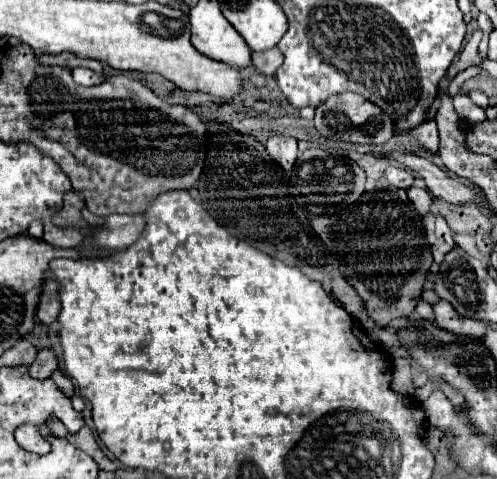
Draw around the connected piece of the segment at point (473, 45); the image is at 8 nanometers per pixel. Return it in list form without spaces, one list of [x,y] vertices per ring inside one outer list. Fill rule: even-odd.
[[[477,30],[477,32],[473,32],[473,36],[471,36],[471,40],[467,42],[467,46],[465,46],[465,50],[461,52],[461,60],[455,64],[455,66],[451,66],[451,70],[447,72],[447,76],[449,78],[453,78],[457,72],[461,72],[463,68],[461,66],[471,66],[473,62],[479,62],[479,54],[477,54],[477,46],[479,46],[479,40],[481,40],[481,30]]]

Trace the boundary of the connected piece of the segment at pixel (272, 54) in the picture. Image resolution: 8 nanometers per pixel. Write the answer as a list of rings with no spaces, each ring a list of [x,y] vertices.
[[[269,48],[269,50],[263,50],[263,52],[253,52],[251,54],[253,58],[253,66],[267,74],[267,76],[273,76],[277,72],[277,68],[283,64],[283,54],[279,48]]]

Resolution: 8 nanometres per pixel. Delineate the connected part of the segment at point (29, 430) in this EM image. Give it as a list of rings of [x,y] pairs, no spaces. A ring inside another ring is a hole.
[[[23,424],[15,430],[15,440],[19,446],[31,446],[33,452],[37,454],[47,454],[51,452],[51,444],[41,436],[39,428],[33,424]]]

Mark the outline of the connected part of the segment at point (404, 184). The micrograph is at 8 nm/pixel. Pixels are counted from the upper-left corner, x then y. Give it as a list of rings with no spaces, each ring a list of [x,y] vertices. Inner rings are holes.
[[[389,166],[389,168],[385,170],[385,178],[387,178],[389,184],[395,186],[395,188],[403,188],[403,190],[407,190],[407,188],[415,186],[415,178],[413,178],[413,174],[407,172],[407,170],[395,168],[395,166]]]

